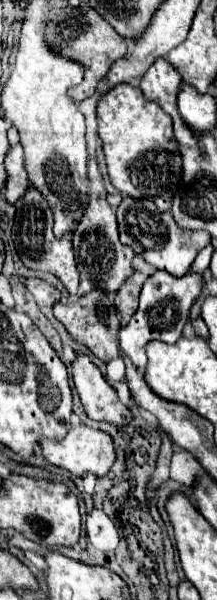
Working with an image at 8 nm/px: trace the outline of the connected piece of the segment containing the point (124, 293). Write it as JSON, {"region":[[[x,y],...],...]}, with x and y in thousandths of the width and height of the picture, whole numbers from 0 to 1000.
{"region":[[[613,452],[613,458],[585,462],[576,472],[558,475],[558,482],[539,485],[530,505],[539,505],[539,515],[558,518],[558,542],[594,538],[594,532],[604,532],[613,522],[631,518],[641,485],[650,485],[650,475],[668,472],[668,465],[677,465],[668,455],[650,455],[650,452]]]}

